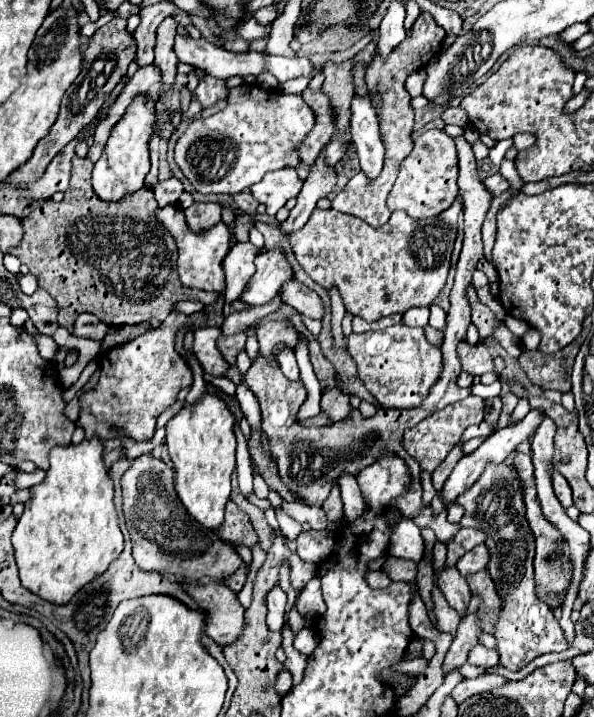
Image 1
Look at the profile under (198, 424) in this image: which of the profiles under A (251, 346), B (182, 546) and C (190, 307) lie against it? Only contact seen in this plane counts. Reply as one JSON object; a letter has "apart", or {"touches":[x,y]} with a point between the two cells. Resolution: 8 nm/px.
{"A":"apart","B":{"touches":[186,508]},"C":"apart"}

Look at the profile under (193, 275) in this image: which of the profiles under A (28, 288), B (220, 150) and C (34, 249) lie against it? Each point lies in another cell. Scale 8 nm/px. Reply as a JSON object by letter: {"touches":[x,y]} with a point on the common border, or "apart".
{"A":"apart","B":"apart","C":{"touches":[177,253]}}

